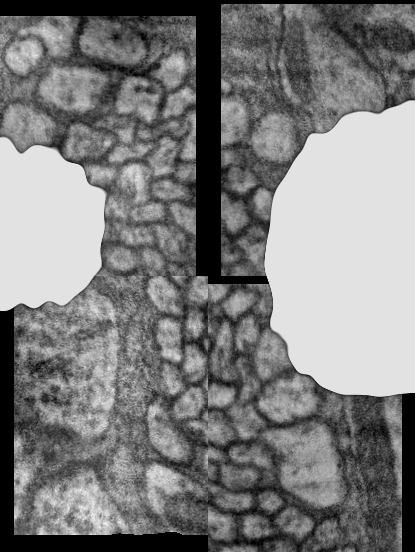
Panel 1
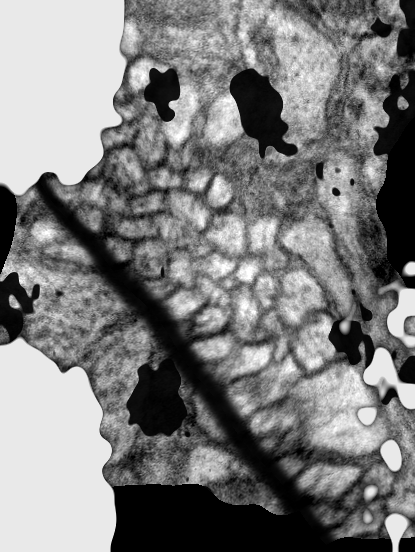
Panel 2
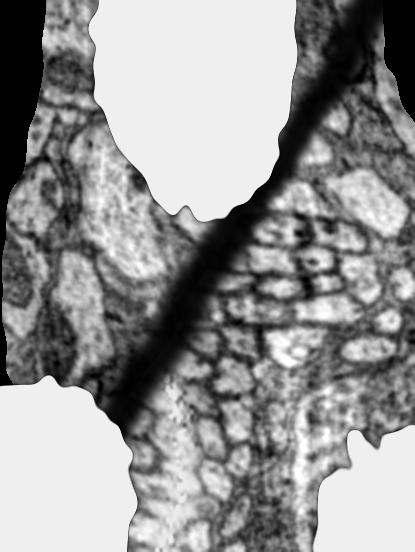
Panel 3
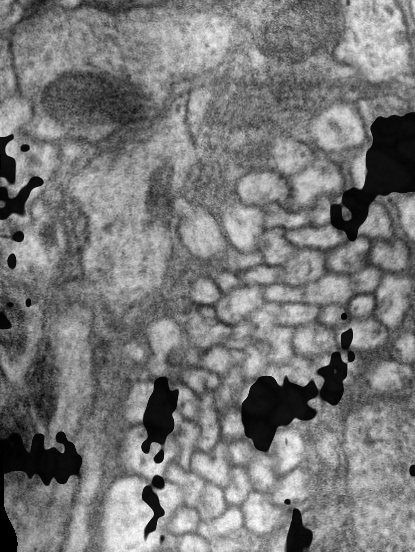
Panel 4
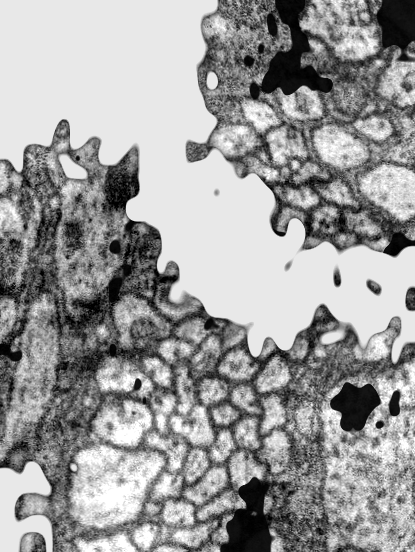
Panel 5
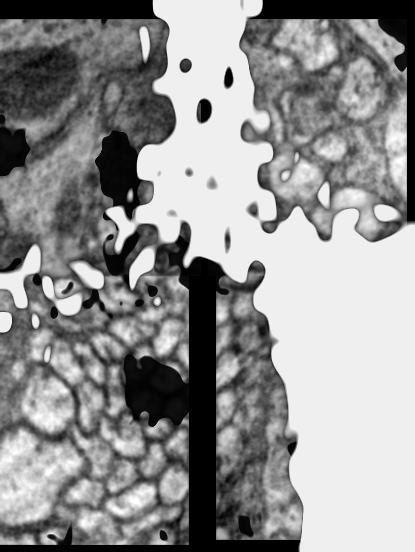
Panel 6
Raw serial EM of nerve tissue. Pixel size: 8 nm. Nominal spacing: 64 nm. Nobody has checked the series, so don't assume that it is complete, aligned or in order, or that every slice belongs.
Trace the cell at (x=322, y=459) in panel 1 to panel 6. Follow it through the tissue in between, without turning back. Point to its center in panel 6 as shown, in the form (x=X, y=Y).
(x=26, y=477)

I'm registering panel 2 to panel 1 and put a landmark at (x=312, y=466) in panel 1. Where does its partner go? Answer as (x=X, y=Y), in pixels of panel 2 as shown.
(x=349, y=410)

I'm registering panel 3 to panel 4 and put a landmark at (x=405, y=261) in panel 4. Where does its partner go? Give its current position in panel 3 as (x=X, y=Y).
(x=367, y=246)

